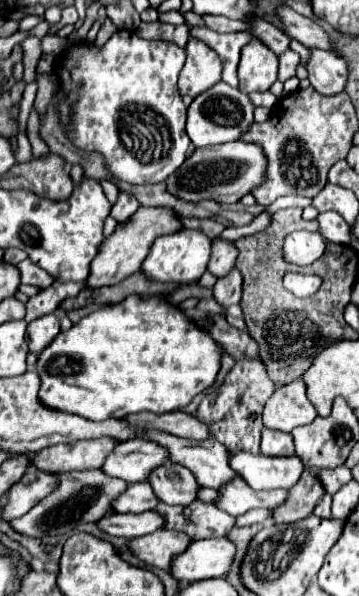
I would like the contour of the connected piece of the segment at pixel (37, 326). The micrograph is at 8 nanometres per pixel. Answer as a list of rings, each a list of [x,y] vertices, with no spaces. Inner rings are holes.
[[[43,315],[27,325],[29,351],[41,353],[59,333],[59,319],[55,315]]]

